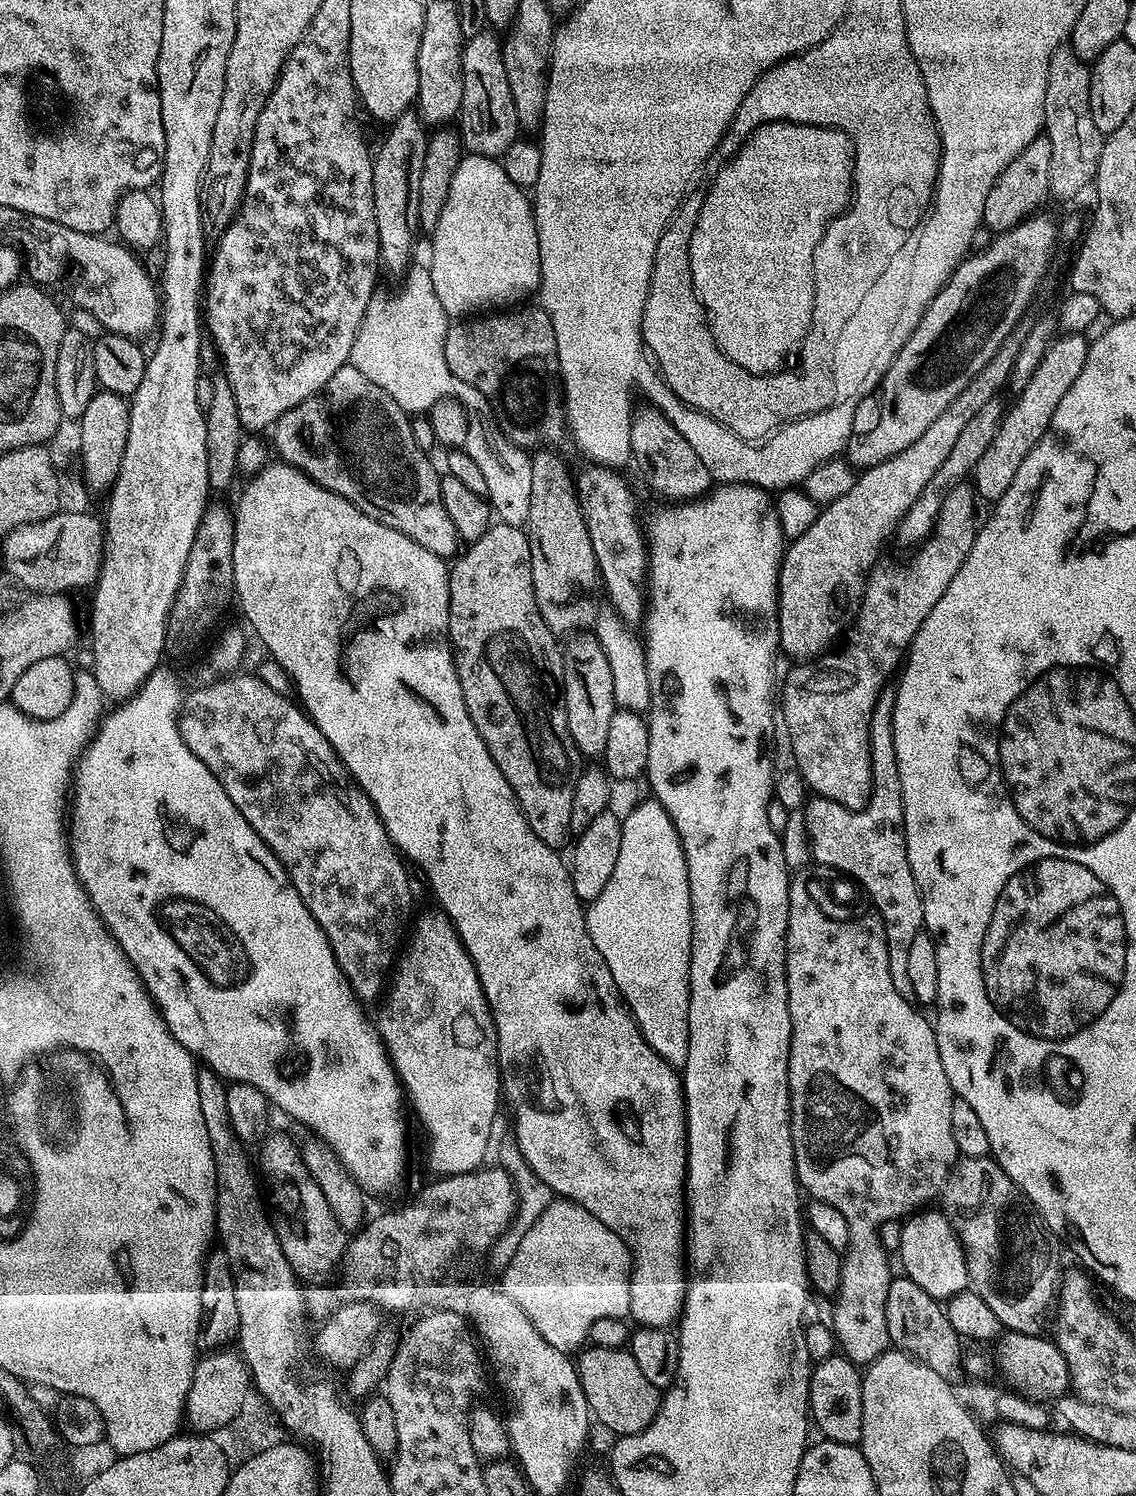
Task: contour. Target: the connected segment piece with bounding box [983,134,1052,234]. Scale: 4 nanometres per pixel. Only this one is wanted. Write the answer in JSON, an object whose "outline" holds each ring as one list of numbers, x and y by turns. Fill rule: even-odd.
{"outline":[[1046,134,1038,135,1006,170,994,182,990,194,986,197,986,210,984,211,983,225,988,227,994,234,1008,232,1011,228,1023,223,1033,214,1039,213,1044,204,1044,199,1049,199,1050,193,1050,154,1052,143]]}

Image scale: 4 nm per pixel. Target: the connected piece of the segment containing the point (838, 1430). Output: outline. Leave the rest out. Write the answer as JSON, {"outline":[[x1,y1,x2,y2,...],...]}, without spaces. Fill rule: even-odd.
{"outline":[[835,1354,813,1367,811,1386,808,1388,809,1415,825,1439,855,1444,862,1434,862,1386,861,1369,848,1357]]}

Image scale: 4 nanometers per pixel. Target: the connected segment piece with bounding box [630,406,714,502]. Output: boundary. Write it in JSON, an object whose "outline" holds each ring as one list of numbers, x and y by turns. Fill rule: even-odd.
{"outline":[[655,406,648,408,637,407,632,414,632,425,630,426,630,446,632,447,631,459,637,460,644,467,648,480,653,488,675,501,686,502,691,498,698,498,713,487,712,476,702,466,698,454,690,447,690,442,674,430,674,422,666,418,660,409]]}

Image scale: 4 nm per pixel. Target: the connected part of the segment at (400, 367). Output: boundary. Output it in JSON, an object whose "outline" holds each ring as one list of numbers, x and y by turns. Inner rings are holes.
{"outline":[[413,263,403,273,404,281,397,286,396,292,383,292,377,290,372,293,370,302,366,306,366,314,360,323,358,334,354,338,352,347,351,367,357,368,374,386,386,390,394,402,403,412,409,414,424,414,445,398,459,400,464,411,468,414,468,438,470,441,470,454,474,458,478,470,482,470,482,478,486,478,486,496,492,505,492,511,505,524,524,526,528,523,530,514,530,466,532,457,515,440,504,435,503,431,492,429,494,413,492,404,474,386,462,382,446,366,446,354,444,353,444,339,448,333,450,317,446,310,442,310,442,302,438,302,438,294,434,294,434,282,432,281,432,269]]}

